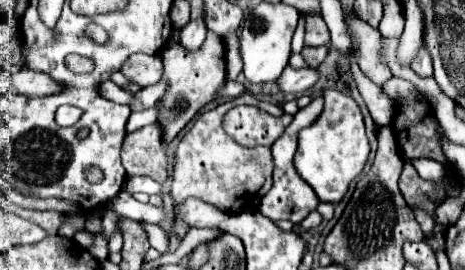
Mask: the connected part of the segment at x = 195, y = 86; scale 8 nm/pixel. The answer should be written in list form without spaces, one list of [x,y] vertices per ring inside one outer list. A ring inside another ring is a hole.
[[[207,31],[207,39],[203,41],[201,49],[187,51],[179,43],[169,43],[163,49],[163,81],[167,83],[167,91],[161,97],[157,125],[161,125],[163,132],[163,146],[167,146],[187,123],[198,113],[209,101],[215,99],[219,89],[227,81],[225,71],[225,45],[219,35],[213,31]]]

